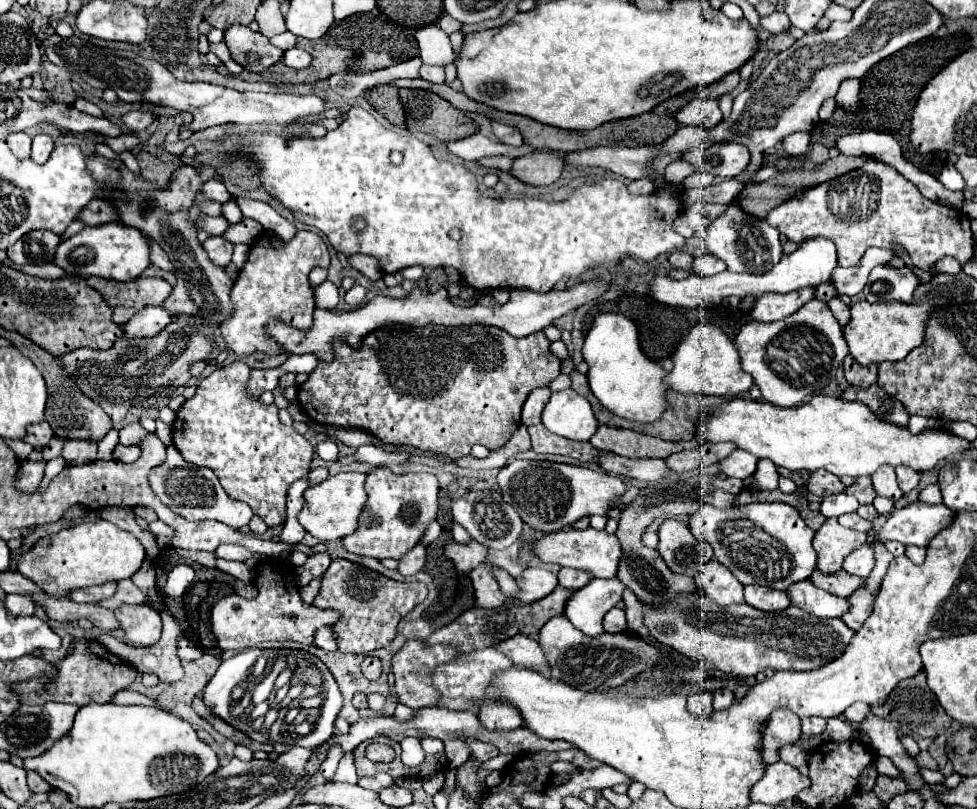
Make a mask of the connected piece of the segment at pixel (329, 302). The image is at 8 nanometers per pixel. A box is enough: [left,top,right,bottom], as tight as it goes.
[314,281,338,309]

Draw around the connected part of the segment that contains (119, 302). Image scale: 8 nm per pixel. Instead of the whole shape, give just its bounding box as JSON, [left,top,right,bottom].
[88,277,172,325]

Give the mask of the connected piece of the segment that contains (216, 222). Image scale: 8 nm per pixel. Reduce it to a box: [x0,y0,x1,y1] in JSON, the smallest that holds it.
[190,203,230,235]

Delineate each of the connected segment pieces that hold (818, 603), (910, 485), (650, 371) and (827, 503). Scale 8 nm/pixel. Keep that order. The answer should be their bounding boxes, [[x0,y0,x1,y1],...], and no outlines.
[[786,579,848,617],[896,465,920,493],[582,313,668,423],[820,493,858,517]]

